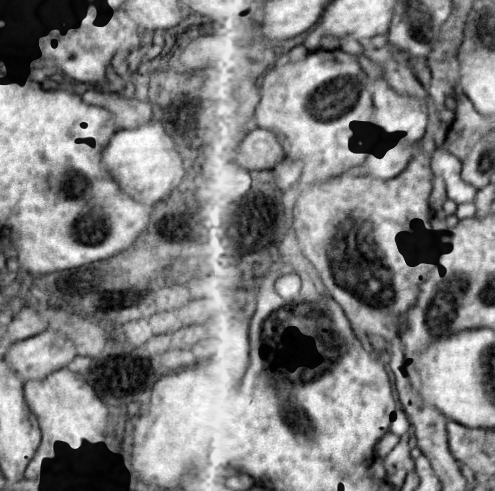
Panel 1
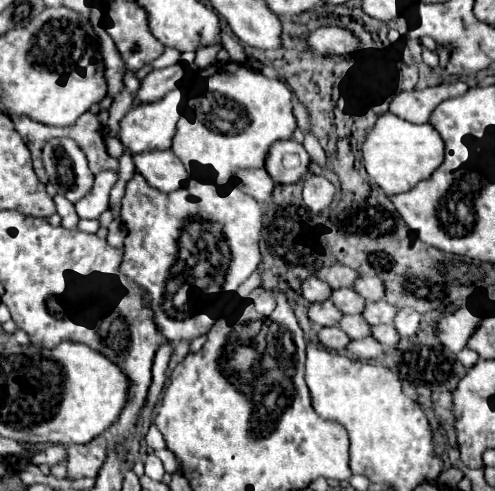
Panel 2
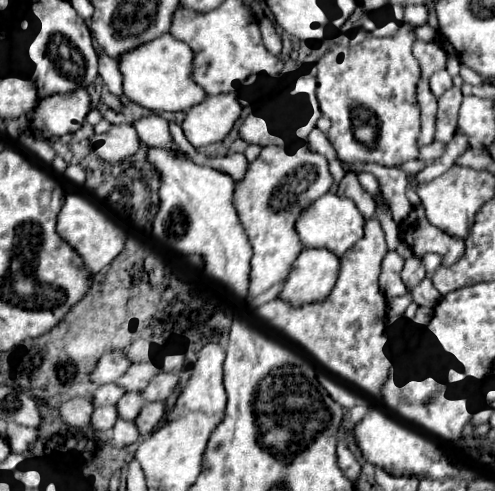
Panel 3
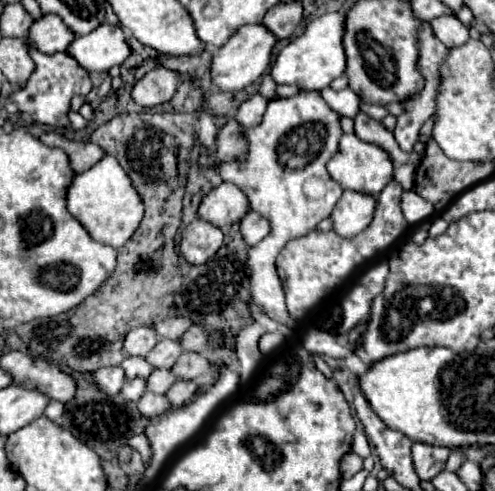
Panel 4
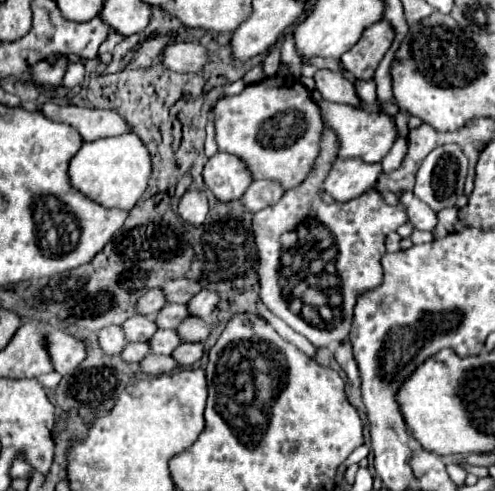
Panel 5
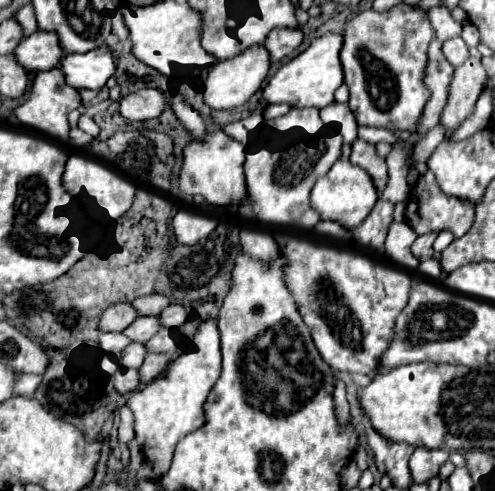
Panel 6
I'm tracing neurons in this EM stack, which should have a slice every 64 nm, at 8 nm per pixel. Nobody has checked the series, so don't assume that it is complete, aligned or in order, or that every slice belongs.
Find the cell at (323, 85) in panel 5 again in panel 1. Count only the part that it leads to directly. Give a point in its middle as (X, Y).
(401, 78)

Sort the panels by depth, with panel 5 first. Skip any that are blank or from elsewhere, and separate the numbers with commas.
5, 2, 1, 4, 6, 3

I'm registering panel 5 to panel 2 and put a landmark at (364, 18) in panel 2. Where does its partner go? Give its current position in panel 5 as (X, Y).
(139, 37)

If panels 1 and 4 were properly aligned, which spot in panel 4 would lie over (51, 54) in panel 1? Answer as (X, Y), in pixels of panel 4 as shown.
(10, 96)

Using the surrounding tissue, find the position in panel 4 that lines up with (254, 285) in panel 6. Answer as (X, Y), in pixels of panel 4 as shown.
(265, 318)

